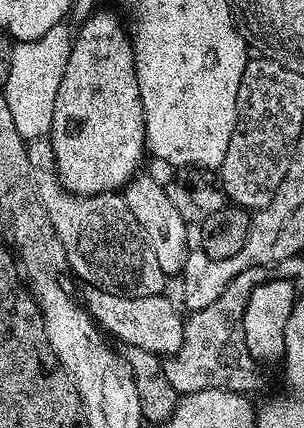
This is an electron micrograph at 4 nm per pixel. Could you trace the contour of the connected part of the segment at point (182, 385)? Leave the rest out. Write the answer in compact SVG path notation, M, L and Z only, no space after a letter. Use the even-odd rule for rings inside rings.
M253 266L244 272L240 272L228 284L228 288L224 288L224 292L220 296L216 296L216 300L212 300L212 304L208 304L208 308L195 310L185 319L184 322L184 340L180 344L180 348L175 354L169 355L165 359L166 371L168 372L168 381L171 382L172 388L176 388L176 392L180 396L191 394L192 392L204 392L212 390L212 372L198 372L198 366L194 366L194 358L198 358L198 350L202 352L202 342L206 340L208 332L212 330L212 316L228 316L236 312L236 318L242 322L244 320L244 312L248 304L248 296L252 296L252 292L262 282L268 281L272 277L272 270L269 266ZM202 376L208 376L206 380Z

